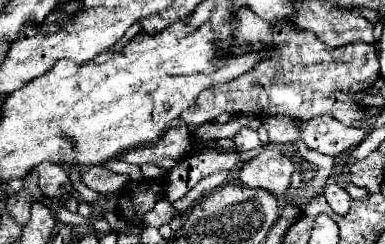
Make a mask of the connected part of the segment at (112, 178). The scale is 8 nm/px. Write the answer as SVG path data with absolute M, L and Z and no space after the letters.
M90 167L82 175L82 181L84 181L84 185L88 185L90 189L94 189L98 193L114 193L128 185L128 175L114 173L106 167Z

